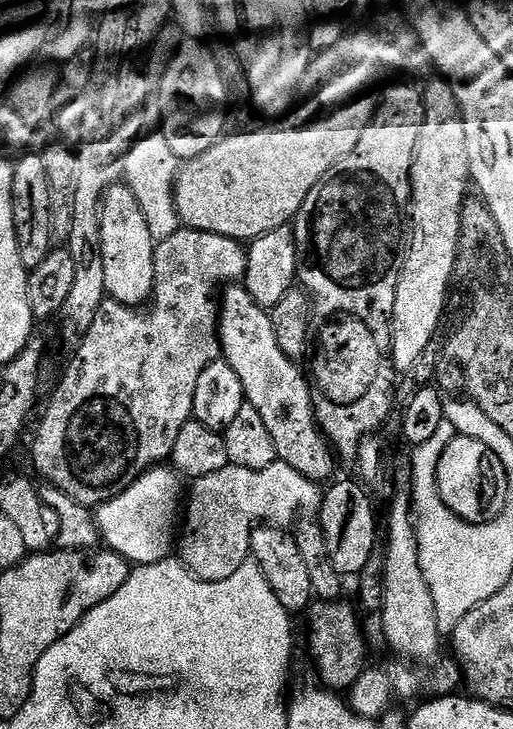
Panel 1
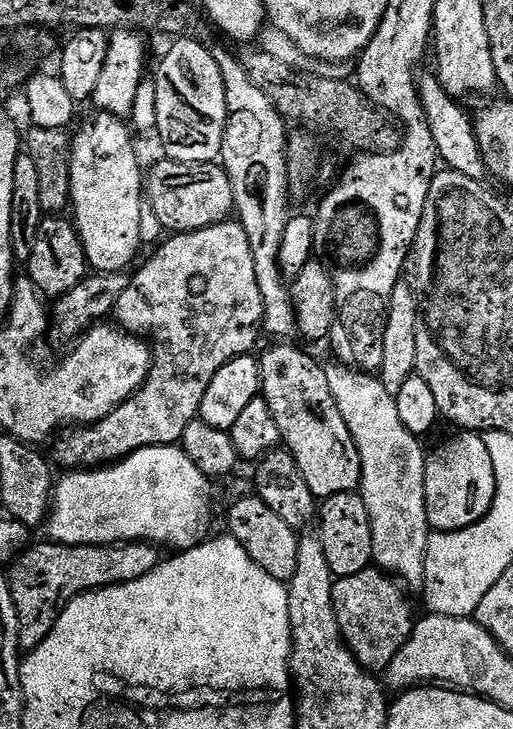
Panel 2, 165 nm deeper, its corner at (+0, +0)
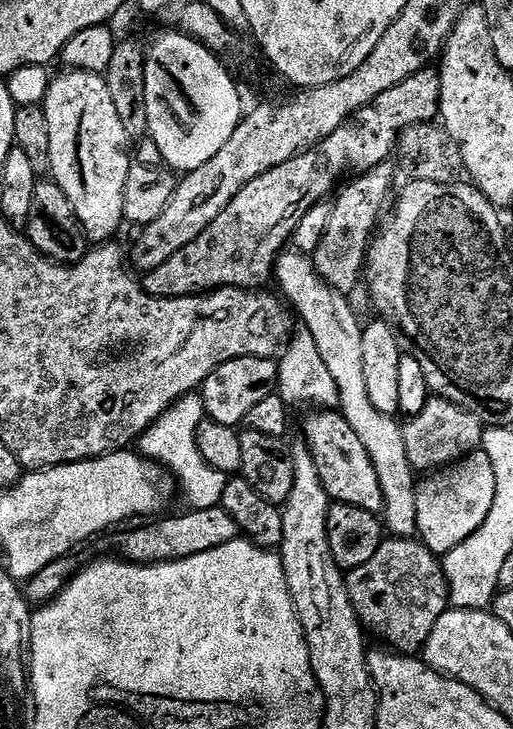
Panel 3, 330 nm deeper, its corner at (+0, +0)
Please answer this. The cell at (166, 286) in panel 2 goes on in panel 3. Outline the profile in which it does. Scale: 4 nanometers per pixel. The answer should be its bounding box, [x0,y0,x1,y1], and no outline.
[143,67,440,296]

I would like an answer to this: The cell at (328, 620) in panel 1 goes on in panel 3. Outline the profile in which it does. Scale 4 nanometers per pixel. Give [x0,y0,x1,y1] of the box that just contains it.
[346,536,450,656]

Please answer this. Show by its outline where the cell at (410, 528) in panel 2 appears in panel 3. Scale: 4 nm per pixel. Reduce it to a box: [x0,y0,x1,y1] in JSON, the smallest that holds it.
[274,250,418,537]

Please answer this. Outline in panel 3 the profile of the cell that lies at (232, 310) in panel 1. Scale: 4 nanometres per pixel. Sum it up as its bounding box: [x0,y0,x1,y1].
[302,410,384,514]

